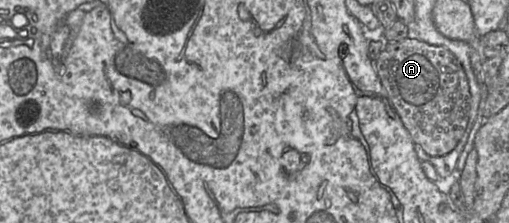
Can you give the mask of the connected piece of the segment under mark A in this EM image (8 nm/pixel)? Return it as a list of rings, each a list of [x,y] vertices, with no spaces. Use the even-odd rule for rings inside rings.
[[[411,34],[404,40],[386,43],[374,66],[392,107],[413,142],[420,145],[429,156],[440,157],[449,154],[466,131],[471,106],[468,79],[454,54],[443,46],[430,45]]]

